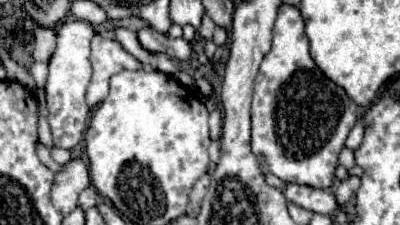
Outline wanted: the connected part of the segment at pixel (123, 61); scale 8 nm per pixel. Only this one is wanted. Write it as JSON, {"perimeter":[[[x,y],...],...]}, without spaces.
{"perimeter":[[[94,34],[92,38],[92,68],[94,76],[86,92],[88,106],[100,104],[108,94],[108,82],[114,74],[122,70],[142,70],[142,62],[128,54],[120,42],[104,40],[102,36]]]}

